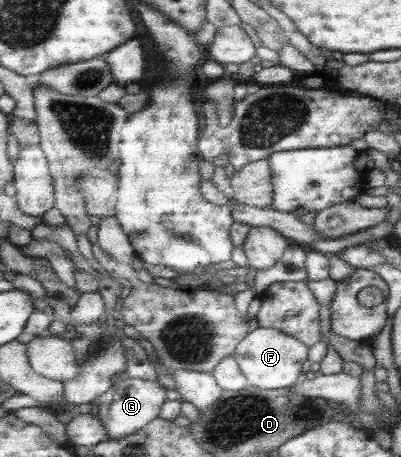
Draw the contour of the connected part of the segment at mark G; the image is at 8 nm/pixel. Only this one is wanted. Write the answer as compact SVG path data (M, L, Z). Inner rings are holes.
M126 373L112 384L112 387L97 397L93 403L98 405L97 417L106 428L107 439L124 439L138 433L145 425L159 416L161 405L168 400L159 382L128 378Z

